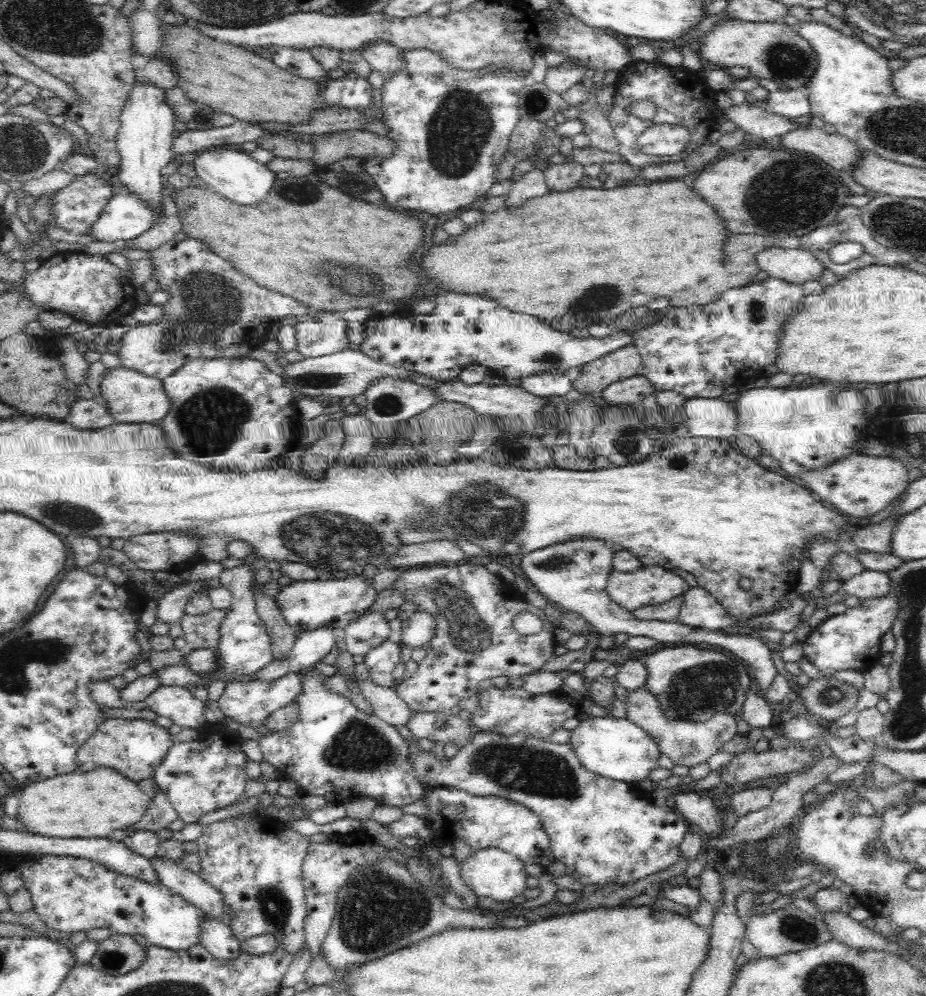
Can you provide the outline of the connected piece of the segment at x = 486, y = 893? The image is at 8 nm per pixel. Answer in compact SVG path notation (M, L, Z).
M484 848L472 854L463 862L458 862L464 885L468 885L476 896L492 898L496 902L508 902L526 890L526 870L524 863L516 856L499 848Z

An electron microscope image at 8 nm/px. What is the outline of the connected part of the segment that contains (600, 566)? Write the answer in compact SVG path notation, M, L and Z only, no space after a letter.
M568 540L558 542L546 548L529 552L520 557L521 562L517 571L523 577L530 580L535 590L551 602L557 608L580 614L586 623L594 626L599 640L605 636L620 633L632 636L646 636L658 643L686 643L687 645L709 644L711 648L719 646L736 656L738 662L748 666L754 672L754 687L761 694L768 690L768 686L774 681L777 670L774 666L772 653L763 640L752 638L749 635L724 634L724 632L712 631L691 627L678 622L661 622L658 620L637 620L619 604L612 602L605 591L605 584L610 571L613 571L614 549L610 542L605 540Z

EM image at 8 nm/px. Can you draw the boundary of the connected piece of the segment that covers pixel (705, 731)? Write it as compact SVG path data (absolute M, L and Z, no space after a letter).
M644 686L642 689L630 692L625 702L627 719L637 724L644 732L653 738L662 756L674 766L695 767L705 764L716 754L726 742L730 742L736 734L736 714L730 715L718 712L710 720L695 722L694 720L668 720L666 714L660 711L660 703L654 695L648 693Z

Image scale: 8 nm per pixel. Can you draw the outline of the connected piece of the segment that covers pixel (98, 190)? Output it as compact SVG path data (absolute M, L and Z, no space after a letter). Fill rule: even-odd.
M101 175L79 176L53 195L54 225L75 234L87 234L112 196L112 184Z

